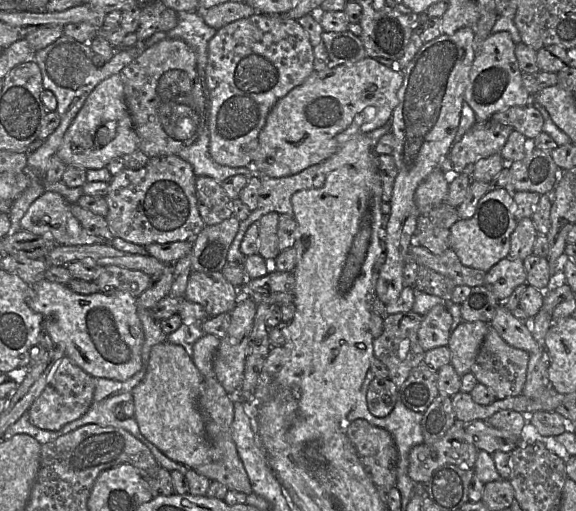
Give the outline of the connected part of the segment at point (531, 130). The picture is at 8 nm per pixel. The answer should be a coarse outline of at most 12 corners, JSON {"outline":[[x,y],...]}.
{"outline":[[511,106],[491,121],[510,125],[528,139],[543,132],[535,106]]}

